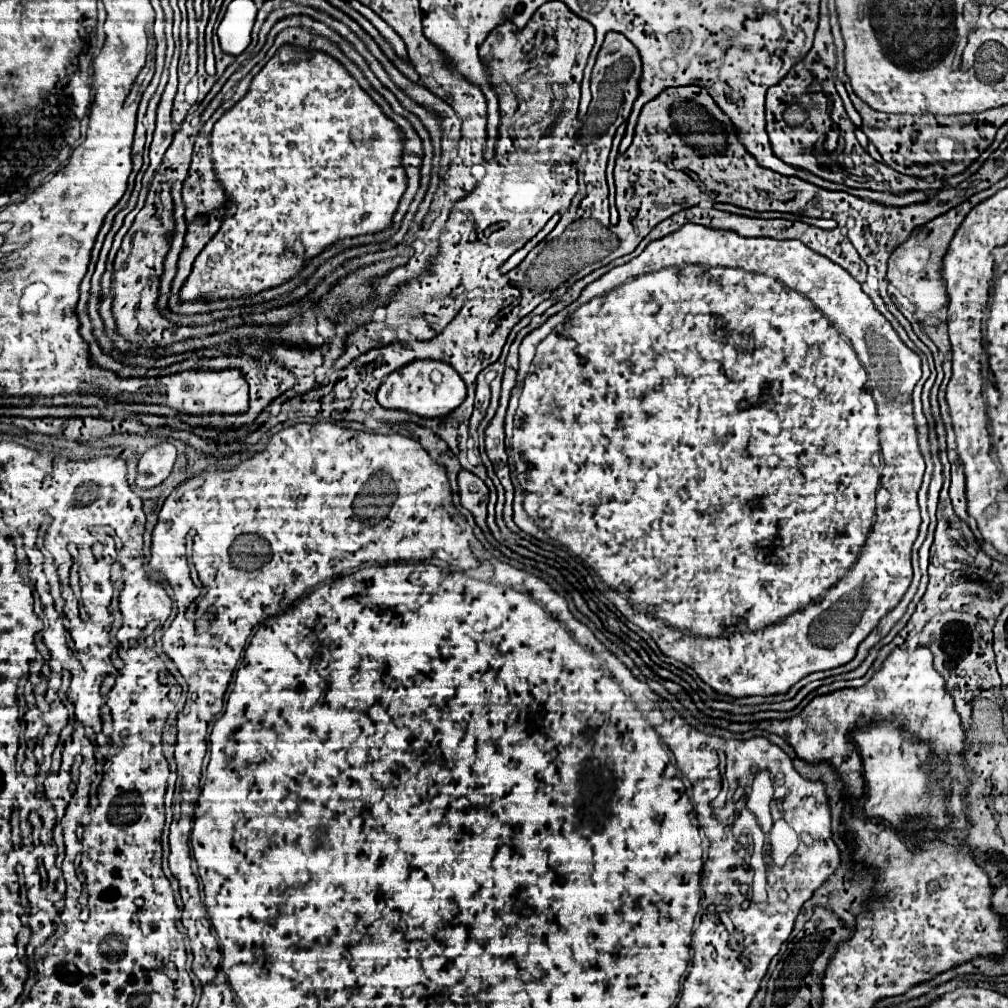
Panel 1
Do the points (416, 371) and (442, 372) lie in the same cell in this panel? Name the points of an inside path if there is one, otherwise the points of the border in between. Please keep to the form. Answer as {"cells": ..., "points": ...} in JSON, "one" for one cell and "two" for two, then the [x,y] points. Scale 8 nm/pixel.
{"cells":"one","points":[[416,370],[428,365]]}

